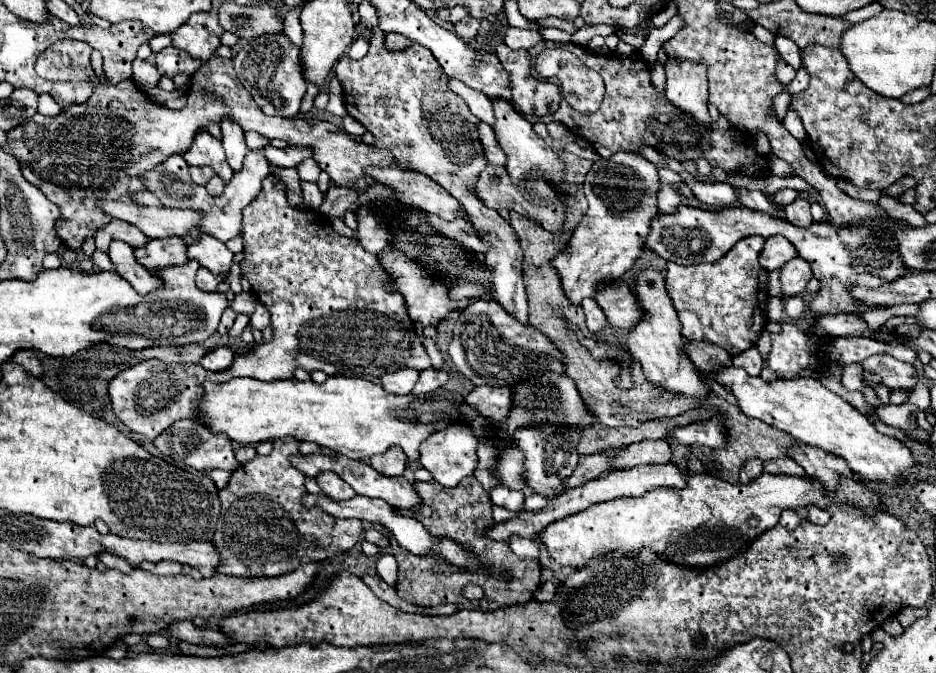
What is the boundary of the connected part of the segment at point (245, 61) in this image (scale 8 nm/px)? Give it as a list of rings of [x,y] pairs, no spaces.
[[[262,35],[254,41],[248,41],[234,55],[234,71],[238,81],[266,115],[294,117],[298,113],[300,101],[306,93],[298,51],[300,49],[286,35]]]

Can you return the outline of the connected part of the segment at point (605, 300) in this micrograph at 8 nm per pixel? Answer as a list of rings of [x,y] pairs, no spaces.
[[[622,279],[600,283],[600,289],[596,291],[594,299],[612,327],[628,329],[634,327],[638,319],[642,319],[642,309],[634,293],[628,289],[628,285]]]

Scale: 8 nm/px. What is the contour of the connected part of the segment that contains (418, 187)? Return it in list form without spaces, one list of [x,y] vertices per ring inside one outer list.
[[[364,167],[364,175],[376,179],[376,183],[390,187],[396,197],[412,207],[436,213],[446,221],[456,217],[468,217],[460,211],[460,203],[452,199],[438,183],[432,183],[426,175],[414,171],[400,171],[396,167]]]

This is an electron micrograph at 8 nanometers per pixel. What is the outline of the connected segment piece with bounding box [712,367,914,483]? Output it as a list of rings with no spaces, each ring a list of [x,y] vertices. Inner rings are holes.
[[[722,367],[712,377],[730,389],[744,415],[756,417],[766,425],[792,435],[800,443],[816,445],[828,453],[834,453],[836,457],[842,457],[852,471],[868,481],[900,483],[900,473],[914,467],[912,453],[902,441],[878,433],[858,409],[828,391],[818,379],[802,377],[764,381],[762,377],[748,375],[740,367]]]

